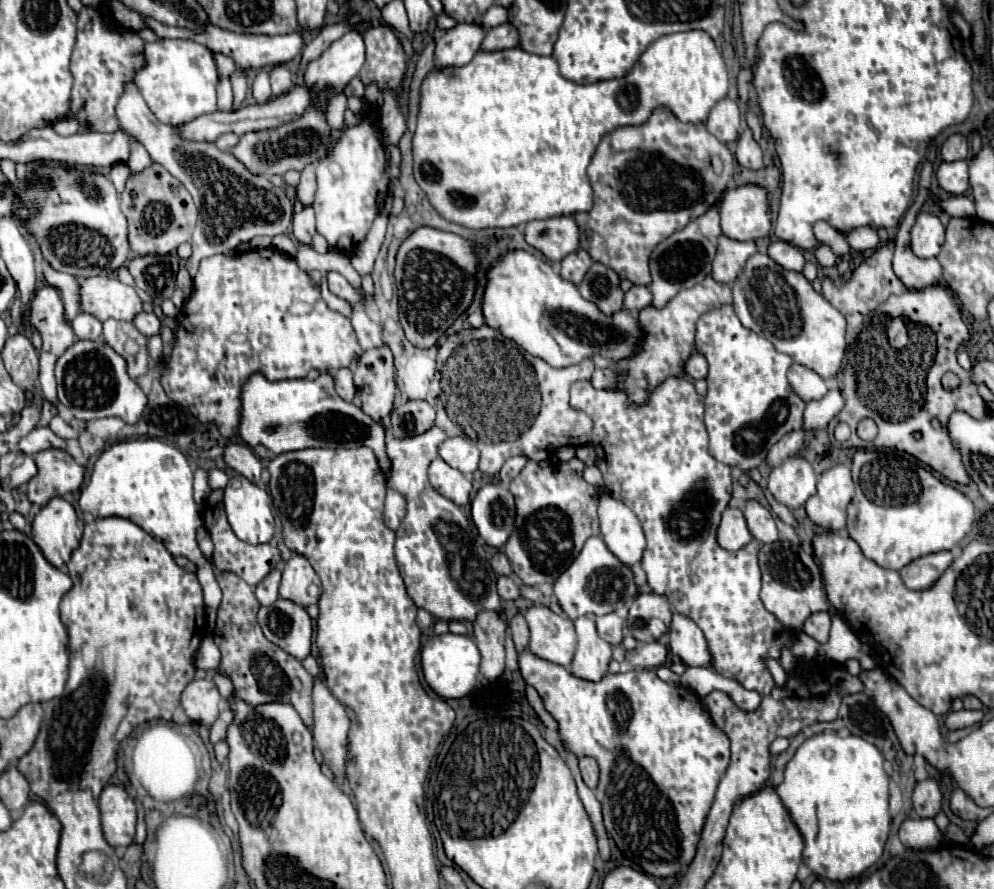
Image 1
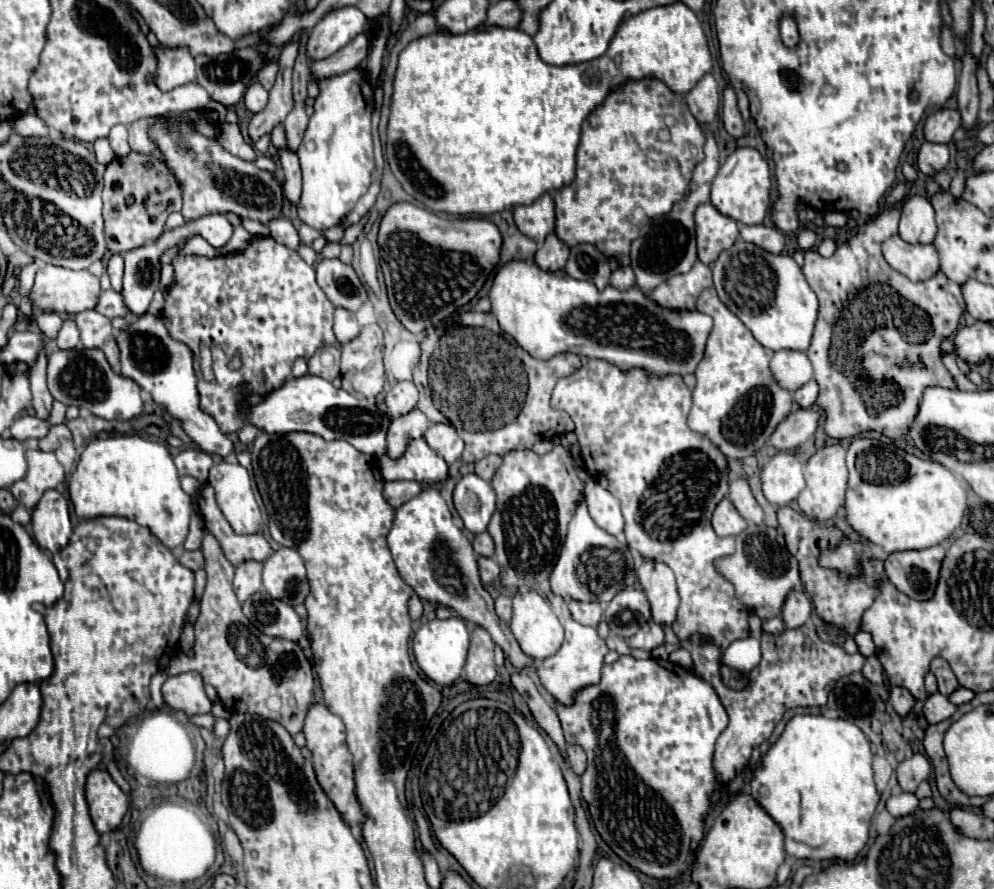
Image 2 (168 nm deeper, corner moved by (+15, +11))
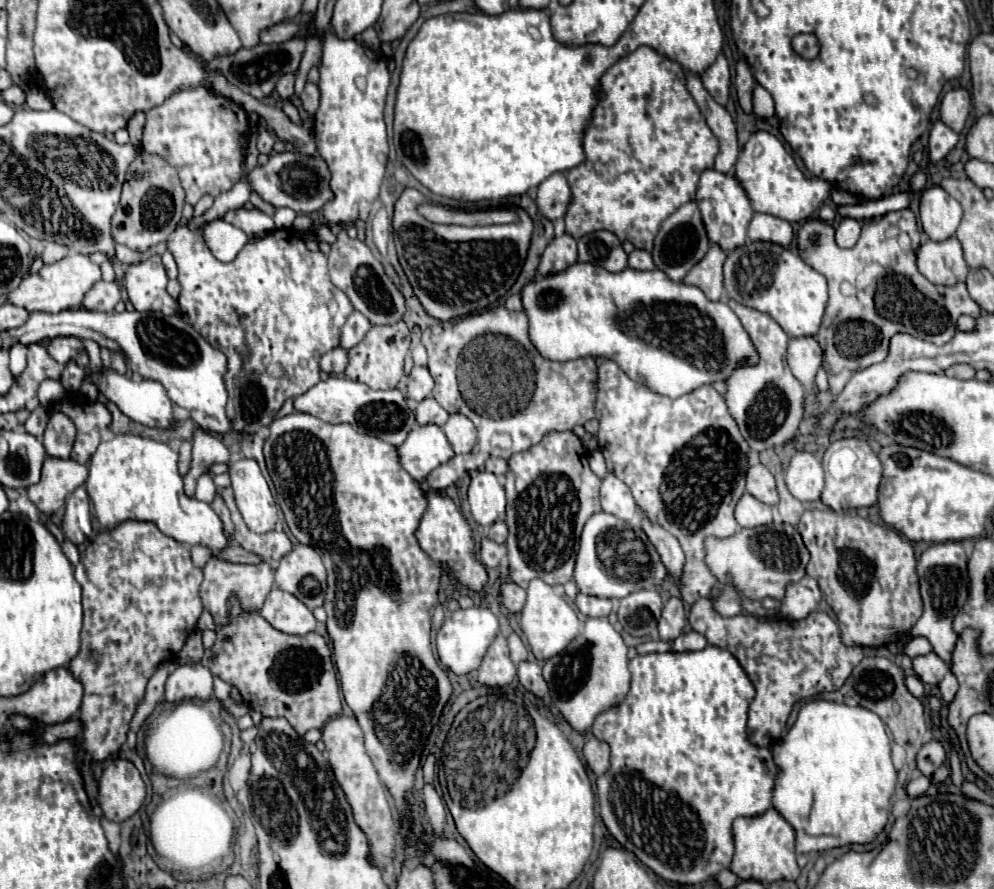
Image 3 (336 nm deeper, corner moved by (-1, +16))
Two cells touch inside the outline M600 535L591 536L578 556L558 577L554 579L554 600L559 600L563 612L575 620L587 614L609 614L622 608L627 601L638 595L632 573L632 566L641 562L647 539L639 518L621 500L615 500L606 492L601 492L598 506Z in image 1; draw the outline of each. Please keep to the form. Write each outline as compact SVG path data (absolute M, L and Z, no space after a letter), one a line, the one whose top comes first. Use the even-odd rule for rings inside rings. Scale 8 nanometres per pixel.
M601 492L598 506L600 536L622 564L632 567L643 559L647 539L639 518L621 500Z
M591 536L585 541L573 563L558 579L554 579L552 585L554 600L559 600L559 606L571 620L587 614L595 616L609 614L613 610L622 608L623 604L632 601L638 595L640 589L633 581L633 577L632 567L622 564L622 561L607 549L602 536Z

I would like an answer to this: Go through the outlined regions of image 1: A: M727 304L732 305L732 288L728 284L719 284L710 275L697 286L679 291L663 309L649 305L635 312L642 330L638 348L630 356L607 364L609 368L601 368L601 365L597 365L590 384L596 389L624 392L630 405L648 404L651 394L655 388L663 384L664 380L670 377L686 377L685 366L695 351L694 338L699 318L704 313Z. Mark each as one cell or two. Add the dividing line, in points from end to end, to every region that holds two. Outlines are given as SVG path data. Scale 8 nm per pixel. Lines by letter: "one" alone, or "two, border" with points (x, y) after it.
A: one

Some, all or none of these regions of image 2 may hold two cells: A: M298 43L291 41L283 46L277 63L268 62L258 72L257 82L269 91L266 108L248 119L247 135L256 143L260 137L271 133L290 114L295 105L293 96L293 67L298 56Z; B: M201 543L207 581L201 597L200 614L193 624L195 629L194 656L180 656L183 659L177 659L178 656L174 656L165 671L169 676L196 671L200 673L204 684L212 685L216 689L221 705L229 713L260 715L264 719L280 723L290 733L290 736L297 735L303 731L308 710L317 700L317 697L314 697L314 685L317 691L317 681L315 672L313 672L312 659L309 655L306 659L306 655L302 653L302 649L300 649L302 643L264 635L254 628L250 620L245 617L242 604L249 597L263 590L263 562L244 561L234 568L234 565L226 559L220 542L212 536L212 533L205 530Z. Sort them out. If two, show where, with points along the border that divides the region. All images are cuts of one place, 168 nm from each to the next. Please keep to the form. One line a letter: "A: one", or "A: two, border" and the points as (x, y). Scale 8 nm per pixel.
A: two, border (278, 63), (278, 70), (270, 92)
B: two, border (235, 568), (232, 577), (232, 587), (235, 597), (241, 605)

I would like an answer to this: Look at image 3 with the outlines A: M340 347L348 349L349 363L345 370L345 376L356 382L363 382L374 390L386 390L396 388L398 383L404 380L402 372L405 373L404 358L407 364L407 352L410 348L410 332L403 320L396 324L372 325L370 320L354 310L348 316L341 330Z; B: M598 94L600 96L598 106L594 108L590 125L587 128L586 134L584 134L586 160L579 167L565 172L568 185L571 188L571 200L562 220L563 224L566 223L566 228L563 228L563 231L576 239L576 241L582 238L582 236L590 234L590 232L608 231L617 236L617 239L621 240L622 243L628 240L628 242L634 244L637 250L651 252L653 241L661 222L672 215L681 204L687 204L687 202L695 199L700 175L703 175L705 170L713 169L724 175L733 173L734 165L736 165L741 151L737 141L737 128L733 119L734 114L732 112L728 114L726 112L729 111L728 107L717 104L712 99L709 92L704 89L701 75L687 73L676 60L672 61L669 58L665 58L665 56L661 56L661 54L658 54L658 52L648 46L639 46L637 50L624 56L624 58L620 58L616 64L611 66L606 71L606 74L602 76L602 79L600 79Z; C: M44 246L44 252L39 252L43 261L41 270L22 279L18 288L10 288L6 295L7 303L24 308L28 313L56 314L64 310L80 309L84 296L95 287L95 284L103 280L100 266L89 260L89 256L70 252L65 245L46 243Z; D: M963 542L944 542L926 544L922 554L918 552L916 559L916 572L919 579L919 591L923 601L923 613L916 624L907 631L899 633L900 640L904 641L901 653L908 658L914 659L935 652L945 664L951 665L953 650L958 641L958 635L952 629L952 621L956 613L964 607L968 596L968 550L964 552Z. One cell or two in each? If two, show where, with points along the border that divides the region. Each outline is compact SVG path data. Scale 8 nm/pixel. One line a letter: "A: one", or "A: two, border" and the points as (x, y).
A: two, border (373, 325), (367, 330), (360, 341), (348, 350)
B: two, border (687, 73), (687, 90), (716, 138), (717, 150), (712, 160), (713, 168)
C: two, border (69, 251), (55, 262), (43, 265)
D: two, border (903, 640), (911, 636), (923, 636), (928, 641), (932, 650)

